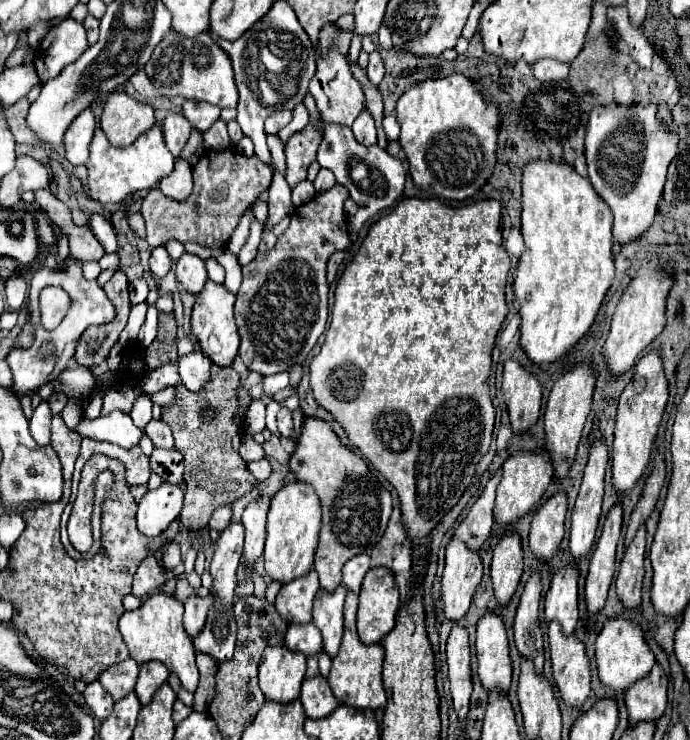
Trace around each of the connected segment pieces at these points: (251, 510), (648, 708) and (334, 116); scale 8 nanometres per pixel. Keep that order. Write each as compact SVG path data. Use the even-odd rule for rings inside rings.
M259 496L257 500L253 500L241 518L241 524L245 528L245 548L243 548L243 556L245 556L245 564L249 568L255 566L257 558L263 554L263 546L265 546L265 524L267 524L267 512L269 512L269 504L271 498L269 496Z
M655 662L653 670L641 682L635 682L625 692L625 704L629 710L629 724L639 720L657 720L667 706L667 676L661 664Z
M331 48L325 56L317 58L317 72L313 76L313 80L309 82L309 94L315 98L321 120L325 124L339 124L339 126L351 126L353 120L363 112L365 108L365 98L363 98L363 90L359 86L359 82L353 78L351 68L347 58Z

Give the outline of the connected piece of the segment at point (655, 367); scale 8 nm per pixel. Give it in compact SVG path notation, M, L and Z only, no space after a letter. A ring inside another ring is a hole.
M651 350L637 362L635 374L619 398L613 458L611 458L613 486L617 488L619 494L625 494L627 490L631 490L635 486L635 482L641 478L643 470L647 468L649 456L651 456L651 446L653 446L667 398L669 398L669 382L667 382L665 370L663 370L661 354L657 354L657 350Z

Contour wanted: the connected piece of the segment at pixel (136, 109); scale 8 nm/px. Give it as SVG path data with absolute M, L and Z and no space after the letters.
M113 92L101 114L101 128L109 142L117 148L131 146L141 134L155 126L155 122L155 110L125 92Z

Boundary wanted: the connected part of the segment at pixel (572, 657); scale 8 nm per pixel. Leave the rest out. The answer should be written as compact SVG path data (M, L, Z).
M551 622L549 650L553 660L553 678L561 700L569 706L583 706L591 690L591 662L585 644L575 634L563 634L559 622Z

